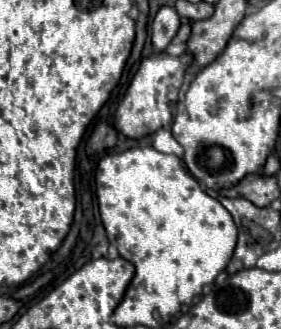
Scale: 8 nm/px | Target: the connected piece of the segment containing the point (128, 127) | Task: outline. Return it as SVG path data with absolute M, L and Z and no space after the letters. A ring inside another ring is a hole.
M157 52L153 56L143 58L123 100L117 106L115 128L129 138L141 138L141 136L147 136L159 128L169 126L173 118L173 109L171 108L177 101L179 90L185 82L191 62L193 62L193 56L189 52L183 52L181 56Z

